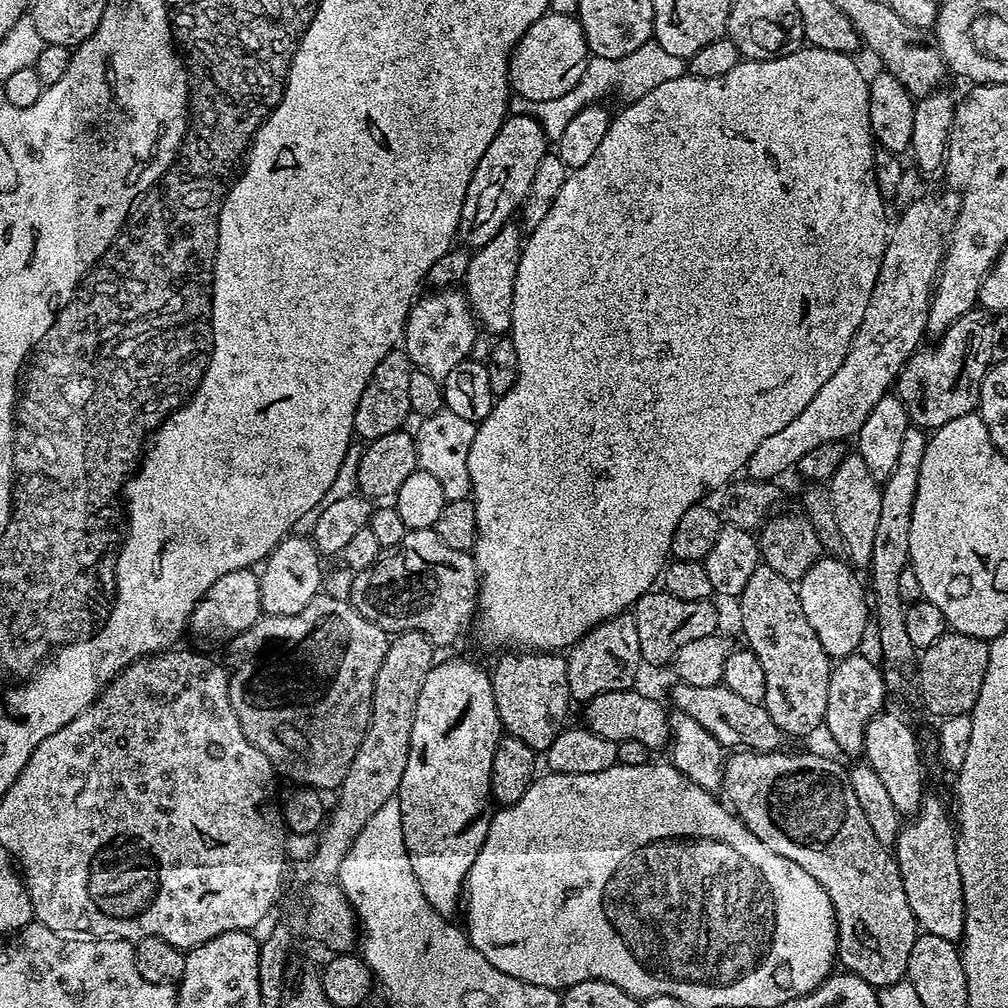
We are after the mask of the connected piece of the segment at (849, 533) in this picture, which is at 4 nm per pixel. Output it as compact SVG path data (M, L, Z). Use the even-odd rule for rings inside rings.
M849 454L842 466L838 466L834 478L827 481L826 487L830 494L830 502L834 502L834 519L842 533L847 559L857 569L867 569L872 562L874 534L882 507L881 481L876 480L874 474L870 474L870 469L867 468L866 462L862 462L859 454Z

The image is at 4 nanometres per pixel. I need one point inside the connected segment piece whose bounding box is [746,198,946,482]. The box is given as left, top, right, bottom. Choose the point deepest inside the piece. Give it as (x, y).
(895, 321)

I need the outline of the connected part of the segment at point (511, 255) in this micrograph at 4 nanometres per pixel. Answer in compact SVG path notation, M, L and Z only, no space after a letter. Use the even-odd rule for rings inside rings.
M509 222L486 242L486 246L475 249L470 258L470 266L464 275L462 291L468 298L472 315L481 325L484 324L496 334L504 334L512 327L512 295L514 278L518 278L518 262L522 247L522 228L519 223ZM521 232L521 236L520 236Z

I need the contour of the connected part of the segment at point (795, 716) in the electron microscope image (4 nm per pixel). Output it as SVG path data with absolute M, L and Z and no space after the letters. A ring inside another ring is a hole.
M761 563L750 574L750 582L746 582L746 590L738 597L740 604L740 624L744 627L744 636L747 647L752 649L758 662L762 662L762 671L766 678L766 694L764 708L770 714L774 724L785 737L808 736L811 732L821 731L824 728L826 714L826 698L830 694L830 674L834 664L826 654L822 642L818 642L818 634L814 634L814 626L806 618L802 610L800 593L797 585L791 580L782 578L770 566Z

